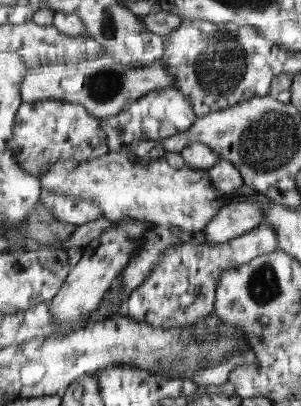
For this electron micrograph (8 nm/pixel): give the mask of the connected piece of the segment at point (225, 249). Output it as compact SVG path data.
M265 222L227 243L210 245L195 240L185 241L164 252L146 281L128 296L124 314L135 321L145 321L163 329L192 326L213 312L214 290L223 269L239 267L278 249L278 234L273 225Z

